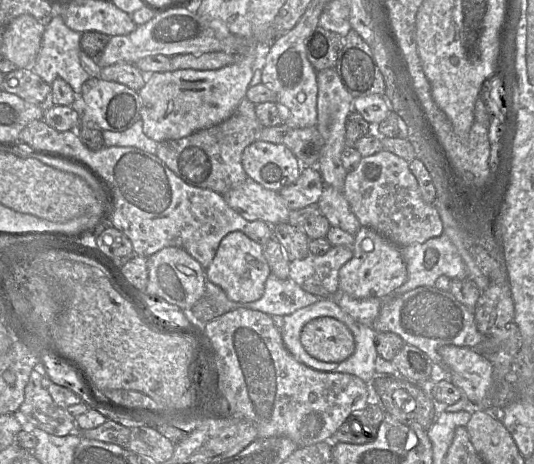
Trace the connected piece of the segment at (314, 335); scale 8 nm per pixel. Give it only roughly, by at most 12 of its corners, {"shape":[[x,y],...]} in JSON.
{"shape":[[328,316],[307,322],[310,356],[340,363],[355,350],[350,329]]}

